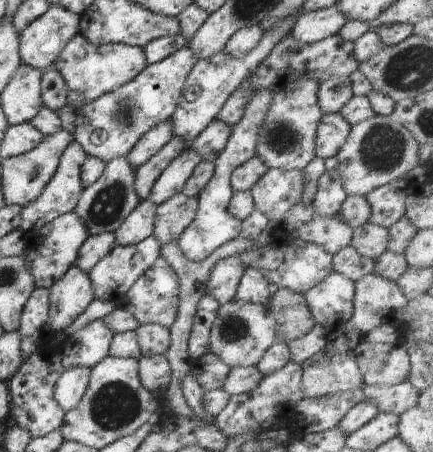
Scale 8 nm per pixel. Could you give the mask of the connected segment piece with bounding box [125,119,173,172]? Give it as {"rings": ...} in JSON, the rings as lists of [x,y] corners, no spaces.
{"rings":[[[172,120],[150,128],[125,156],[134,172],[152,158],[169,140],[172,140]]]}

